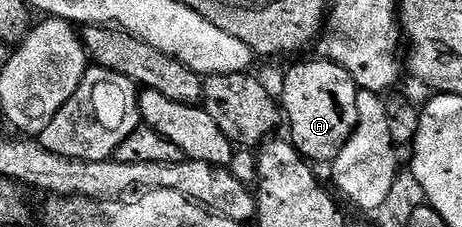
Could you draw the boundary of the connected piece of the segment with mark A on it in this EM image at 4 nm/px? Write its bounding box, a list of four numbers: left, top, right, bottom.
[280,57,360,164]

